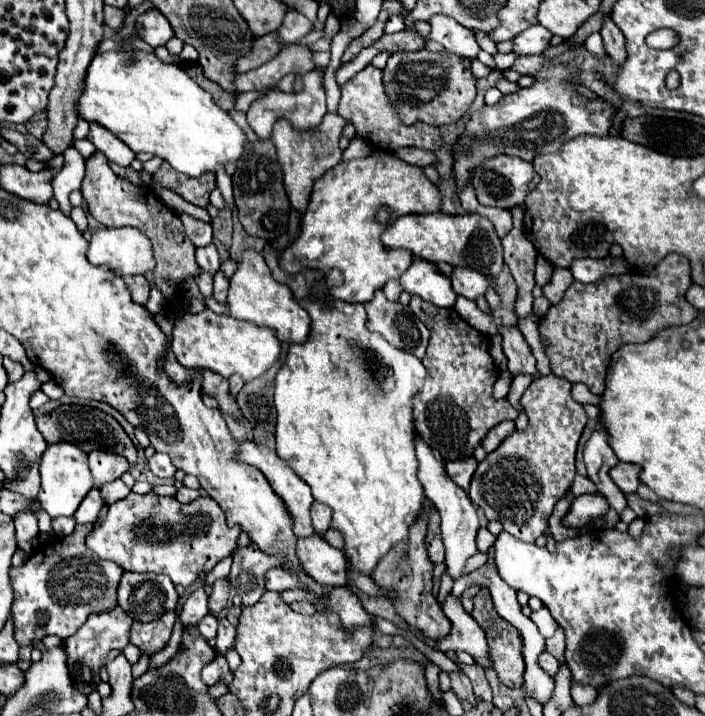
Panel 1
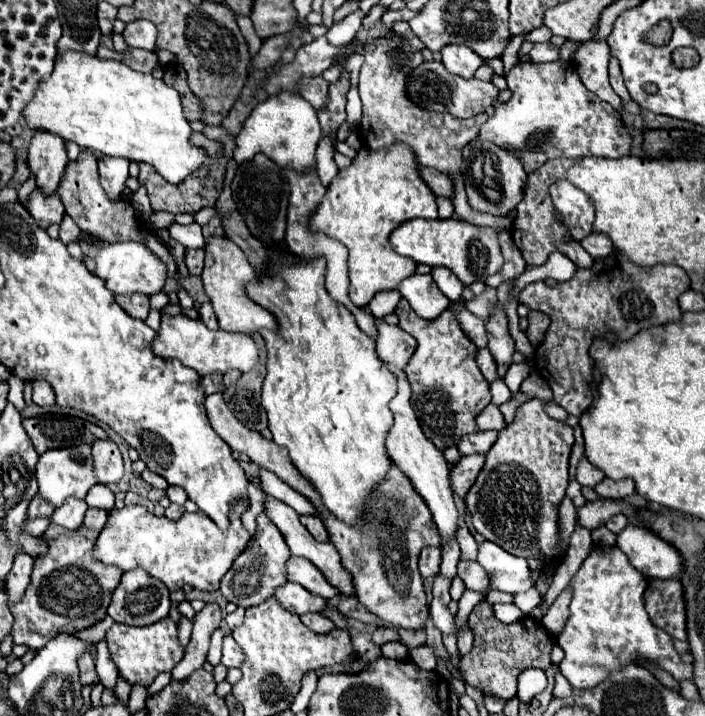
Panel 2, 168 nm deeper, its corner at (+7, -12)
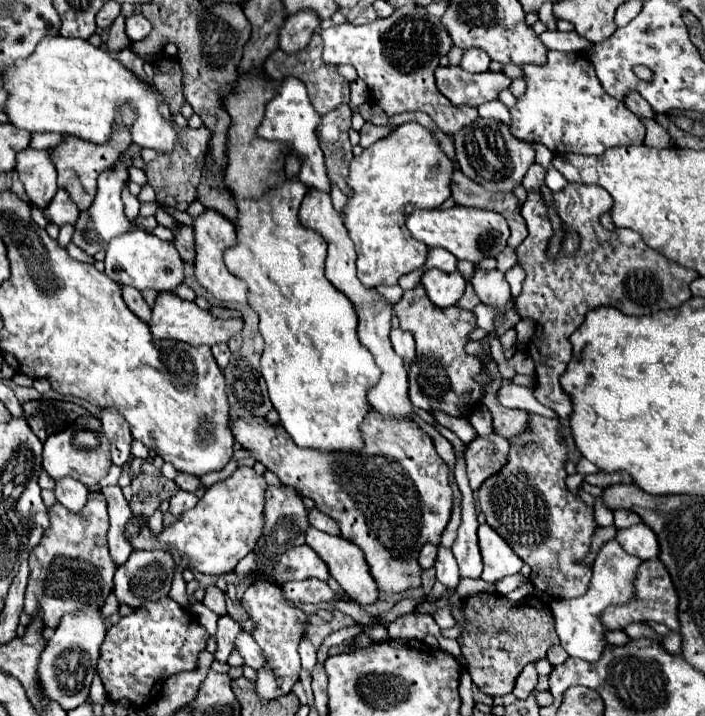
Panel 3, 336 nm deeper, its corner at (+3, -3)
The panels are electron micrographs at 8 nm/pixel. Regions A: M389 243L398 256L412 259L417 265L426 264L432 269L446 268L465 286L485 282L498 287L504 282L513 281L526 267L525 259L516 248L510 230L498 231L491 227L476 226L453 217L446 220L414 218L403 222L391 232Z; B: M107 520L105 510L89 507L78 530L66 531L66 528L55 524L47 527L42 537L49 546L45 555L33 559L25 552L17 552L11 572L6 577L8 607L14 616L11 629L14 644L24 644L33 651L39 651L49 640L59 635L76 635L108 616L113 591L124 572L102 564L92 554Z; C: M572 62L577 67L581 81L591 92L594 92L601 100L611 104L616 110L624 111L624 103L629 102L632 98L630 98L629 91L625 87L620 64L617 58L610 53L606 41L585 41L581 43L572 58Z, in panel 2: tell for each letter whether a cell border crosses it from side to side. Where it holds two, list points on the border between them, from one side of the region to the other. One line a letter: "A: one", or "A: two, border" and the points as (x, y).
A: two, border (498, 231), (497, 240), (503, 263), (500, 270), (493, 273), (487, 282)
B: two, border (34, 559), (30, 578), (24, 591), (17, 600), (9, 602)
C: two, border (612, 55), (608, 59), (607, 75), (612, 89), (623, 103)

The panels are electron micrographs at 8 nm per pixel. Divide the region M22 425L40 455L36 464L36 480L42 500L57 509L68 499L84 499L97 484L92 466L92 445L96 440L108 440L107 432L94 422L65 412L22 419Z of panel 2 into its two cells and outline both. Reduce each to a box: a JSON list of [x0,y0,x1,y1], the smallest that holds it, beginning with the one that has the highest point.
[[22,412,109,455],[36,445,97,509]]

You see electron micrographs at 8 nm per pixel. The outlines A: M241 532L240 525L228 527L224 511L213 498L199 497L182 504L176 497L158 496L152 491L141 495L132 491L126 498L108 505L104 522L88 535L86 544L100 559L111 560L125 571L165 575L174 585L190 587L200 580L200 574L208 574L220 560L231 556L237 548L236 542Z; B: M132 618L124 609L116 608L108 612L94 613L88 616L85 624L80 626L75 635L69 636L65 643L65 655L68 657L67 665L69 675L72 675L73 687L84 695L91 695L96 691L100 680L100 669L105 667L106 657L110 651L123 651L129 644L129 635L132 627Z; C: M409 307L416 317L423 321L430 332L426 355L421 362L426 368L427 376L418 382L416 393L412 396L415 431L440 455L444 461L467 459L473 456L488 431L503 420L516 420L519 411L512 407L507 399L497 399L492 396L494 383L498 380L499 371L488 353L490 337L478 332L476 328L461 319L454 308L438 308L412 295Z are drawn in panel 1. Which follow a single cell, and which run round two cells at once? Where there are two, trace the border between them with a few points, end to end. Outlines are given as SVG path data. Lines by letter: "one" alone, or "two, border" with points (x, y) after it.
A: one
B: one
C: one

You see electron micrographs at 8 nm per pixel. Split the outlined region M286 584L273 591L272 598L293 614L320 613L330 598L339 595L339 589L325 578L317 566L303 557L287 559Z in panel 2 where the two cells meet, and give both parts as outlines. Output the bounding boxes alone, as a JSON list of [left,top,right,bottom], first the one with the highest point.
[[287,557,339,600],[272,582,326,614]]

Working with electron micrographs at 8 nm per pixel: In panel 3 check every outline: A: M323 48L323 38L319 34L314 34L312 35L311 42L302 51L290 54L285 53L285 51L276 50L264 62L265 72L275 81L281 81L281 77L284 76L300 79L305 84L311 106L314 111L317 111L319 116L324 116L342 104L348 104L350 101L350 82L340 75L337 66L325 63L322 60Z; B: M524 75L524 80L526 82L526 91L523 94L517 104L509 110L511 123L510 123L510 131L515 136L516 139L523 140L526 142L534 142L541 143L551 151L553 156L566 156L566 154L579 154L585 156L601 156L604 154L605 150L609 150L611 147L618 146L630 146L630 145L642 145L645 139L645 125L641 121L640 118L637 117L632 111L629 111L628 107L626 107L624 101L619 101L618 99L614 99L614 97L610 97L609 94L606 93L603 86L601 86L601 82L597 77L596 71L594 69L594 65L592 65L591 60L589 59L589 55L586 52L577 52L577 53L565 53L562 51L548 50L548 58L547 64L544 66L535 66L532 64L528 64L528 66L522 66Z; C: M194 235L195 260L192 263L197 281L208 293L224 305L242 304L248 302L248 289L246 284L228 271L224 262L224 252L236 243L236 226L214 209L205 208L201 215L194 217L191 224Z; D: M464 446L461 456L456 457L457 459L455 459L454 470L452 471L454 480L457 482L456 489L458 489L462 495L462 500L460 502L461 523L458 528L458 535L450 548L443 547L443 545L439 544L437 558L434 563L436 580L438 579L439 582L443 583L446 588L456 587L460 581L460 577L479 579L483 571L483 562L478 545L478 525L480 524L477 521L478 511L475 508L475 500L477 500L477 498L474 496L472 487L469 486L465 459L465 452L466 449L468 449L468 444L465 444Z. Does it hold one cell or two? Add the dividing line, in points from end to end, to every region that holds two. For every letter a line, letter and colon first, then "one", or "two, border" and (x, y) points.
A: one
B: one
C: one
D: two, border (450, 547), (455, 562), (460, 576)

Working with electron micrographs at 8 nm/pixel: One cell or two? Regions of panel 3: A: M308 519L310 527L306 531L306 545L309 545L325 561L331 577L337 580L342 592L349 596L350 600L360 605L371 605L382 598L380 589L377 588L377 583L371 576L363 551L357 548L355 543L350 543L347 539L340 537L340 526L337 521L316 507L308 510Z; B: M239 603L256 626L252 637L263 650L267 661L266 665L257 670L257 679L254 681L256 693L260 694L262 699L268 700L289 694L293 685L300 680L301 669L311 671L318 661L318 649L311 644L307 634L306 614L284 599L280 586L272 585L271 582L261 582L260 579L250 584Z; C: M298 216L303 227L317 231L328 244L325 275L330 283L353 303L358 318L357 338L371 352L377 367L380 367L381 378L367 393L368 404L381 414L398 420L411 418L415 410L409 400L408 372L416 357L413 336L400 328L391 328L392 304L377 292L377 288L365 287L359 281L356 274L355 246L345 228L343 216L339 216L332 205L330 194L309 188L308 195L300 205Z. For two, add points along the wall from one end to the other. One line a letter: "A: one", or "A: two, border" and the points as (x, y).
A: two, border (310, 526), (312, 525), (325, 533), (339, 535)
B: two, border (306, 634), (300, 639), (297, 647), (299, 662), (302, 667)
C: two, border (392, 329), (389, 332), (392, 350), (400, 358), (408, 371)

